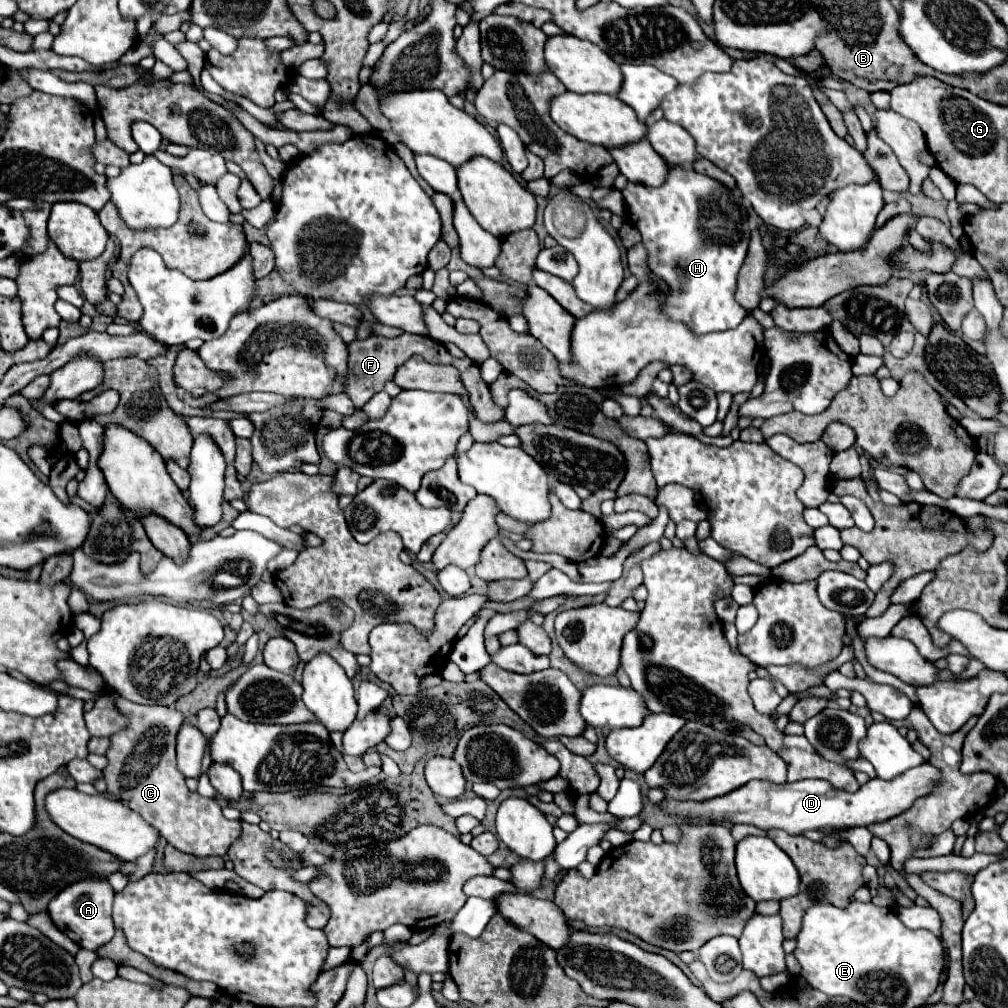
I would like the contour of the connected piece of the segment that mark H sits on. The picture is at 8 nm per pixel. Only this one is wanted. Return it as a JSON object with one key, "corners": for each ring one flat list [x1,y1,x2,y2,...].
{"corners":[[668,165,668,175,660,187,626,183,622,189,628,221,640,231,648,253,648,269,668,285,664,313,668,319,688,325,696,335,734,329,748,317,748,311,736,303,734,291,736,275,747,254,750,231,742,233,738,247,728,247,714,245,700,229,700,199,716,189,722,189,722,183,696,173,692,165]]}

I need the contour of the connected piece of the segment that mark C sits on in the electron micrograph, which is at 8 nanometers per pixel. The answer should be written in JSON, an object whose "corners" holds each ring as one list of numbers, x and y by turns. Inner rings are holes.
{"corners":[[70,657,56,665,66,685,86,689,98,697,112,695,116,709,128,717,128,725,110,737,112,743,106,753,108,765,104,769,108,793,126,801,130,809,140,813,144,821,158,829,160,835,164,835,164,839,178,851,196,857,226,855,228,847,240,837,240,821,226,819,222,815,222,807,214,799,206,799,190,791,184,783,184,775,176,769,176,733,184,723,184,715,174,707,136,705,122,697,114,697,116,693,106,687,98,673,82,669]]}

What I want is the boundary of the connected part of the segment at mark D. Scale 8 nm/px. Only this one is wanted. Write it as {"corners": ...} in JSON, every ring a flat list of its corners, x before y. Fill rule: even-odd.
{"corners":[[922,763,910,771,896,775,890,781,870,779,856,793,838,791,828,781,804,779,796,783,774,785,768,781,750,781,748,785,712,801,672,801,664,799,662,807,668,813,684,817,706,817,716,823,748,823,760,829,784,829,790,835,800,835,810,829,824,827,868,827,878,821,886,821,910,809,918,797,930,795,940,781,940,769,930,763]]}

